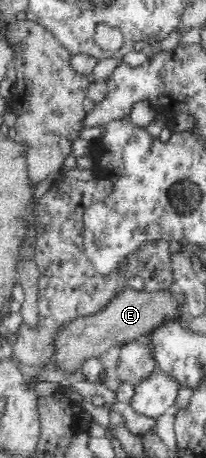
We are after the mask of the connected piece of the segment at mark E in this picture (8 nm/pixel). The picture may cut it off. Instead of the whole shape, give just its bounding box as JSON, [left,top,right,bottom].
[55,289,187,371]

